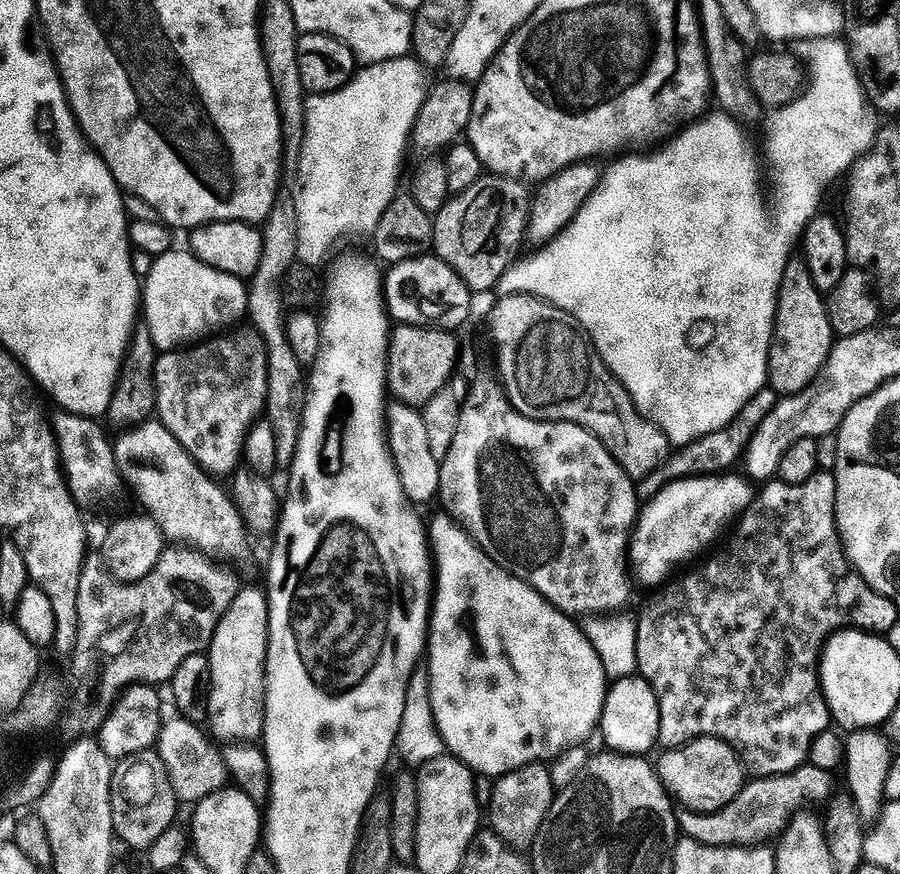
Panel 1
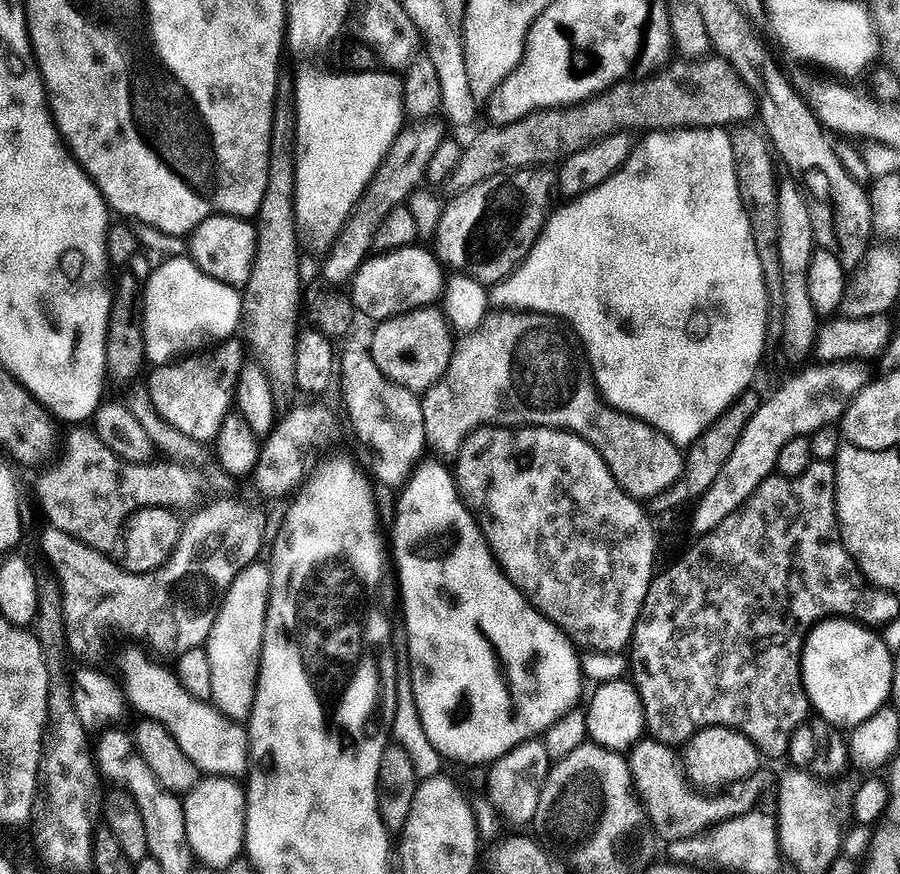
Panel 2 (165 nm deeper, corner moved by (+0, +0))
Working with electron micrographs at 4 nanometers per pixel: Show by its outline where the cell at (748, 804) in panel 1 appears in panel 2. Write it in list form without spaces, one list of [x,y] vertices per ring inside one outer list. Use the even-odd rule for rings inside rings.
[[[656,746],[656,749],[646,749],[644,776],[637,775],[634,780],[634,788],[642,797],[647,819],[651,821],[659,835],[661,832],[662,835],[669,836],[667,838],[669,841],[675,842],[688,837],[696,837],[731,820],[753,815],[759,809],[756,807],[760,804],[760,795],[771,784],[773,787],[774,776],[772,780],[767,770],[761,770],[753,774],[749,780],[742,780],[731,785],[730,790],[723,794],[697,790],[681,757],[680,760],[676,757],[676,752],[677,749],[672,746]]]

